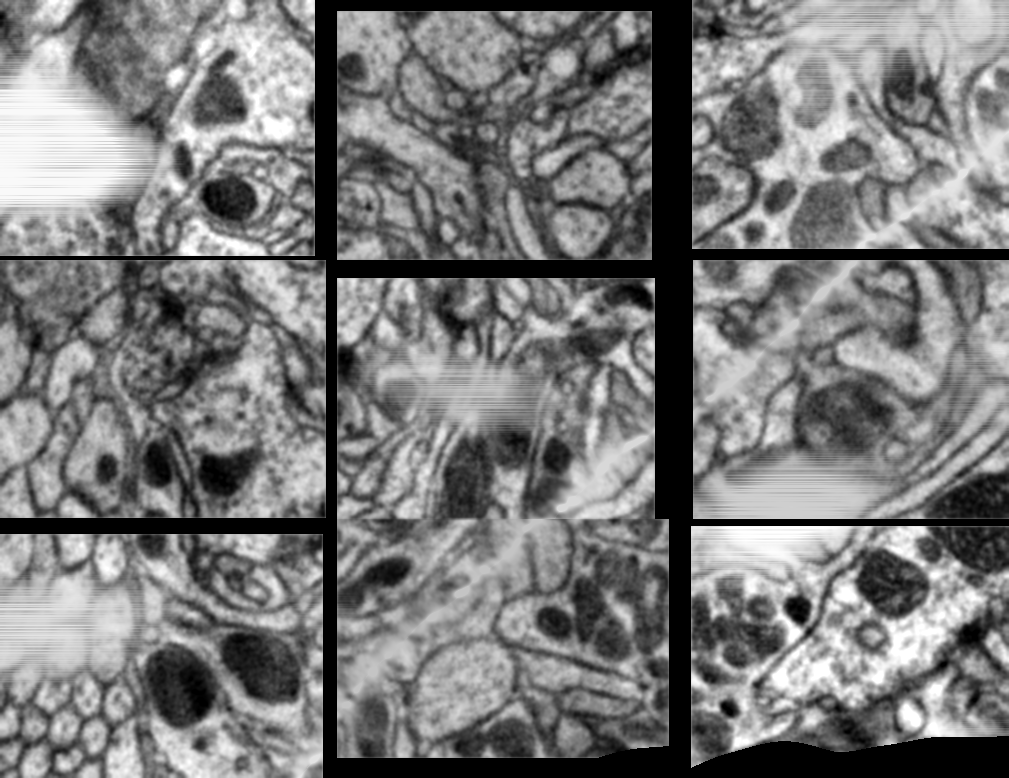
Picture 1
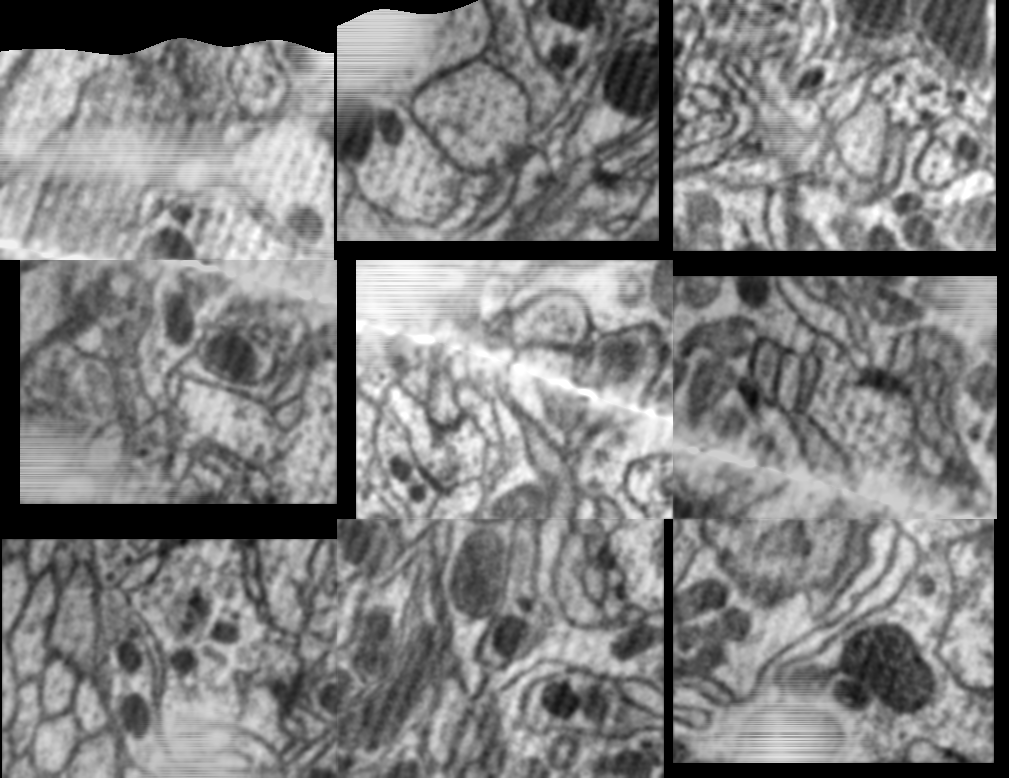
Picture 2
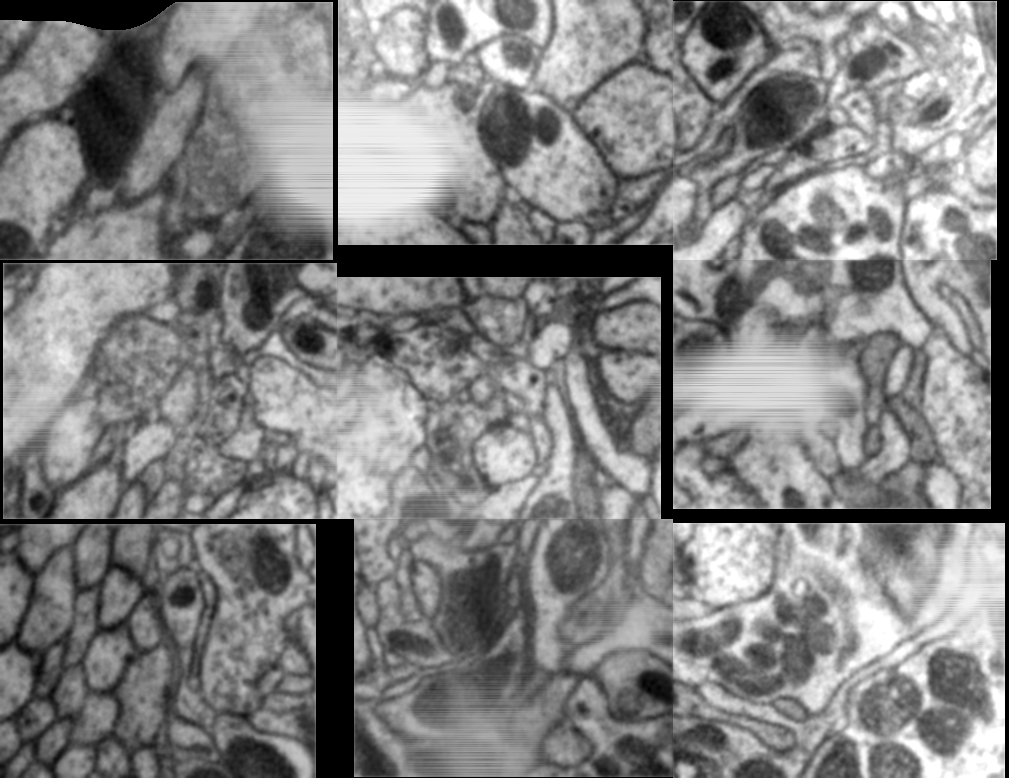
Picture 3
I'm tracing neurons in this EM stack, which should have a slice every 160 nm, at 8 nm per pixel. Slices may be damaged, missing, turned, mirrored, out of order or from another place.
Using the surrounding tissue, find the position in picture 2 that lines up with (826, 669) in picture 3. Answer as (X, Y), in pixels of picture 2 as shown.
(748, 649)

